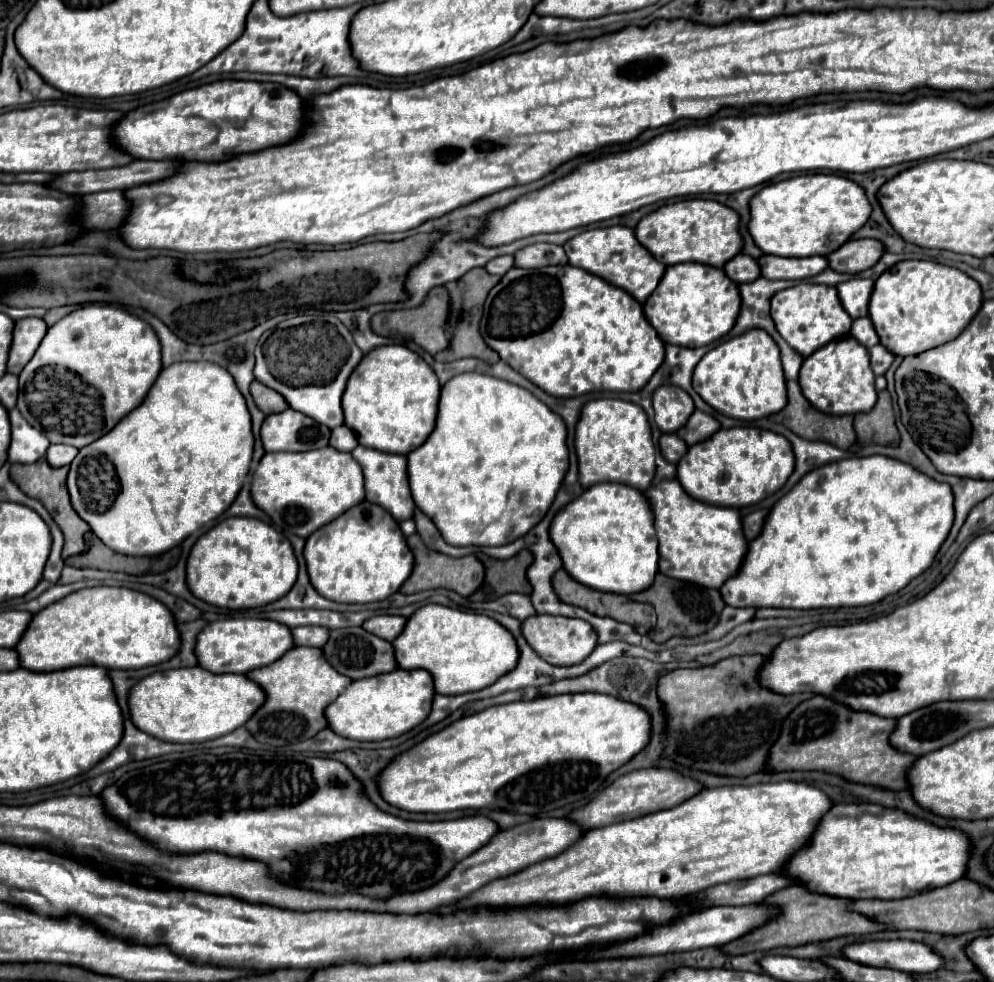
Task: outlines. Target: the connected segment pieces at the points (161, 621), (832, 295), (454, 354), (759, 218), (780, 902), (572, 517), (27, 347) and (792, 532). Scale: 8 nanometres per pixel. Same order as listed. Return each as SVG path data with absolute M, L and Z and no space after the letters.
M116 586L82 588L40 610L16 646L22 668L52 672L94 664L108 670L138 670L162 664L180 650L176 620L152 596Z
M798 284L786 290L780 290L772 298L772 310L770 316L776 324L776 330L780 336L804 358L822 348L824 344L844 338L850 334L852 318L848 312L842 308L838 292L834 286L826 284Z
M474 268L472 272L466 272L460 280L456 282L448 282L446 284L446 290L450 294L450 308L448 308L448 320L446 320L446 332L452 336L452 344L438 352L434 358L438 362L452 362L452 360L458 360L458 358L478 358L478 360L484 360L484 362L498 362L500 356L486 346L486 342L482 340L480 336L480 330L478 330L478 324L480 324L480 318L482 318L482 306L484 306L484 300L490 292L492 286L496 286L500 282L498 276L492 276L488 274L484 268Z
M802 174L768 184L752 198L748 232L764 254L784 258L828 256L864 226L870 212L872 206L856 182L834 174Z
M796 884L792 888L784 888L772 896L766 898L768 904L776 904L782 908L782 916L776 920L770 920L766 926L756 928L754 932L730 942L724 946L726 952L730 954L746 954L746 952L766 952L770 948L778 946L798 946L806 942L816 942L816 940L828 940L834 936L844 936L844 934L868 934L868 932L882 932L888 930L888 924L880 924L872 918L866 918L860 912L854 912L850 908L852 900L848 898L834 898L826 894L816 894L810 888Z
M596 484L588 488L582 496L566 504L552 520L550 526L550 538L556 544L560 558L564 560L564 570L568 570L576 582L596 588L596 586L608 586L608 588L620 588L620 590L604 590L604 592L622 592L622 594L634 594L646 590L654 576L658 574L658 548L656 548L656 530L654 530L654 516L652 506L648 504L648 498L644 492L636 488L628 488L624 484Z
M22 318L16 322L10 360L8 360L10 374L20 374L22 368L32 360L36 348L46 336L46 330L48 330L48 324L44 324L44 320L40 318Z
M866 456L866 458L846 458L836 464L826 464L824 468L814 468L808 472L788 494L784 494L774 508L770 510L762 534L750 542L748 546L748 556L740 568L740 574L736 578L728 580L724 588L720 588L720 594L728 606L734 608L762 608L762 606L772 606L772 608L840 608L840 606L866 606L882 600L884 596L896 594L902 590L910 580L920 576L924 570L930 568L934 562L940 546L944 544L950 528L952 528L952 512L954 512L954 496L952 488L944 482L936 482L930 476L924 476L924 472L912 468L910 464L904 464L896 458L888 456Z

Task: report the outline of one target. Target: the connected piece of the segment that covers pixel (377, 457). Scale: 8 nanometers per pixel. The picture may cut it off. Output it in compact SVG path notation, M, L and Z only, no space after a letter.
M356 446L352 456L362 466L362 472L364 472L366 500L372 502L372 504L380 504L398 522L412 518L416 504L412 500L410 486L408 486L408 462L406 462L406 456L394 456L394 454L372 450L372 448L366 448L366 446Z

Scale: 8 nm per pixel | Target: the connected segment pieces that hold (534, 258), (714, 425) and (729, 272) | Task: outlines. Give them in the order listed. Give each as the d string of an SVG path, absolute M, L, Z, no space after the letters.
M532 244L514 254L516 268L542 268L542 266L568 264L566 252L558 244Z
M694 410L694 414L690 416L690 420L686 422L684 428L678 430L678 436L688 444L698 444L700 440L708 440L708 436L716 434L716 430L720 430L718 420L714 420L710 414Z
M736 254L732 260L728 260L724 264L724 272L726 276L736 282L736 284L742 284L742 282L752 282L760 276L760 268L758 268L758 262L746 254Z

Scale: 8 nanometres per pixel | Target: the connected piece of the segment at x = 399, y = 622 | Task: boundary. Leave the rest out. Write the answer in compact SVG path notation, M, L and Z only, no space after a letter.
M388 614L372 616L362 624L362 628L380 636L380 638L384 638L384 640L388 640L388 642L392 642L402 634L402 630L406 626L406 620L408 618L404 618L404 616L388 616Z

